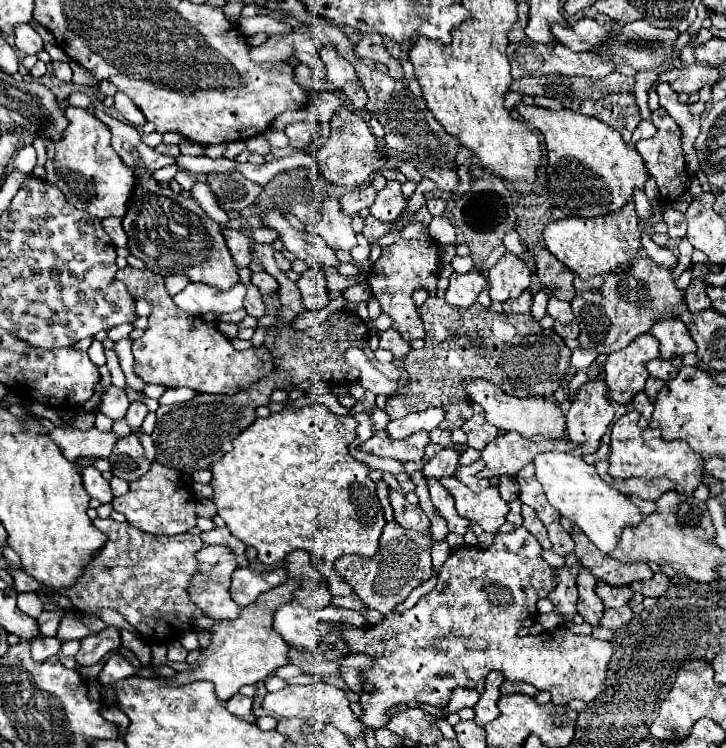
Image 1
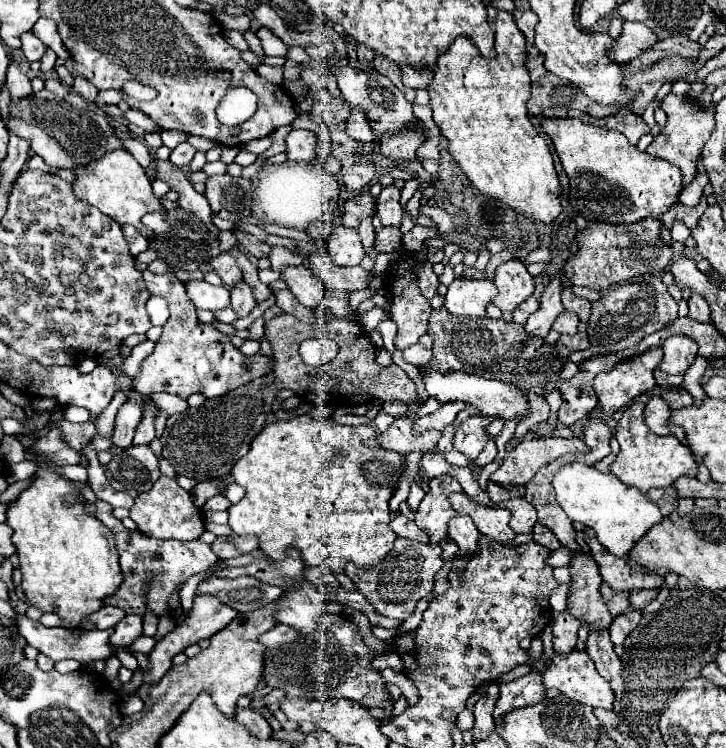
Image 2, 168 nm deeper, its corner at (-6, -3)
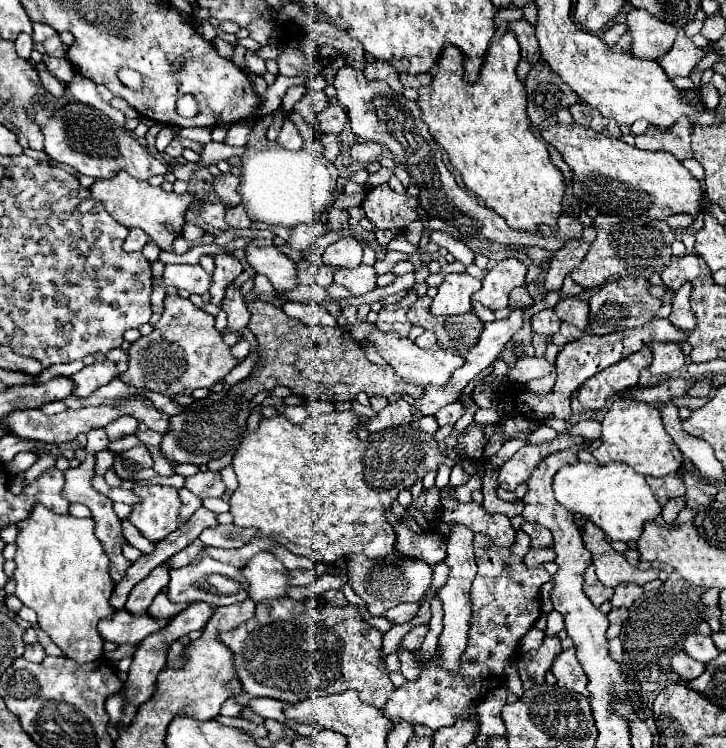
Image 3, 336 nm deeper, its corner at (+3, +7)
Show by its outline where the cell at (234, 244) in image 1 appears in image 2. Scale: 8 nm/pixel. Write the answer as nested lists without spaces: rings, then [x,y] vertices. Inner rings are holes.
[[[229,252],[219,254],[211,262],[211,266],[221,276],[221,280],[225,282],[225,286],[233,288],[237,282],[241,282],[241,270],[239,270],[239,264],[235,262],[235,256],[233,254],[229,254]]]

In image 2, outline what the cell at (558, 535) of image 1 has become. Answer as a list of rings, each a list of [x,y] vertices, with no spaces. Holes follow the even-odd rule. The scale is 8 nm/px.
[[[561,546],[559,550],[555,550],[555,552],[549,556],[547,564],[551,564],[553,568],[557,568],[557,566],[567,566],[567,564],[571,564],[571,558],[573,558],[573,556],[575,556],[573,550],[569,550],[567,546]]]

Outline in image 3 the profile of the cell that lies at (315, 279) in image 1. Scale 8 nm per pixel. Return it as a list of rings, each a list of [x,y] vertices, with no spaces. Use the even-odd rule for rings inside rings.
[[[246,246],[246,260],[256,274],[264,274],[278,292],[296,288],[296,264],[276,246]]]

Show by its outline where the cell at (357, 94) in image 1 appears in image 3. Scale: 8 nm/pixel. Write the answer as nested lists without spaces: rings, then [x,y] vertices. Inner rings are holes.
[[[336,104],[336,106],[328,106],[326,110],[318,112],[316,120],[318,120],[322,132],[336,132],[336,134],[340,134],[344,130],[346,122],[348,122],[348,116],[346,116],[344,108]]]

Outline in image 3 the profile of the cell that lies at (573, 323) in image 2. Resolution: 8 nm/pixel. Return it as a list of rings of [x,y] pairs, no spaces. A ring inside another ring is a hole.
[[[540,310],[532,316],[532,332],[548,336],[548,334],[556,334],[560,328],[560,320],[554,314],[554,310]]]

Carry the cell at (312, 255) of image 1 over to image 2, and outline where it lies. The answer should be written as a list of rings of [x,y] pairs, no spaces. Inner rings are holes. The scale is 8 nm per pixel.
[[[313,252],[309,256],[311,260],[311,270],[313,274],[323,282],[327,290],[363,290],[367,288],[369,274],[361,266],[345,268],[345,266],[335,266],[331,262],[331,256],[327,252]]]

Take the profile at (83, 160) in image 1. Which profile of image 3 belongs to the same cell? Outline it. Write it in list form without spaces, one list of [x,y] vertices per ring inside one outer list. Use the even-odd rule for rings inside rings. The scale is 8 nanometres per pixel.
[[[118,172],[114,178],[110,180],[98,180],[92,188],[90,188],[94,200],[102,202],[102,206],[106,208],[106,212],[120,222],[126,228],[140,228],[144,230],[152,242],[156,242],[162,250],[172,252],[172,242],[182,236],[182,228],[186,224],[186,220],[182,220],[186,208],[190,206],[190,202],[194,200],[192,194],[176,194],[176,192],[164,192],[162,188],[154,188],[144,180],[136,180],[132,178],[128,172]]]

